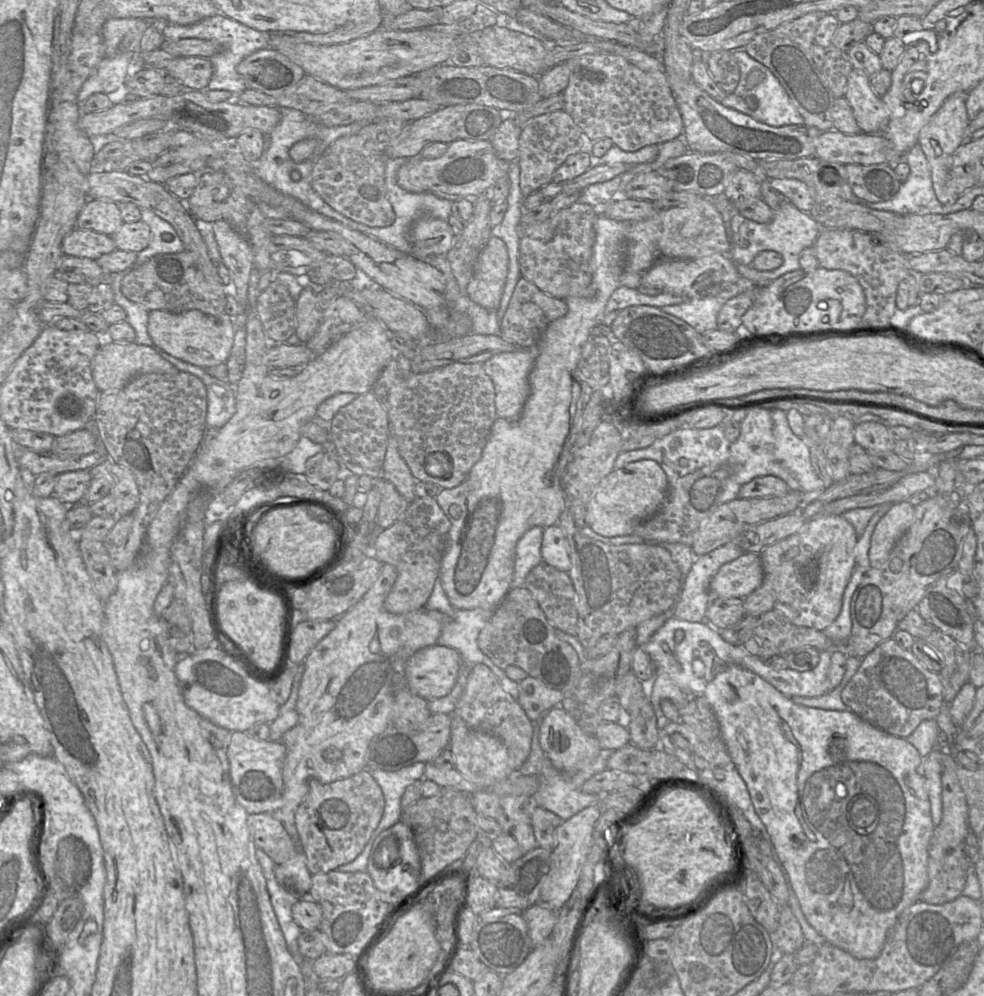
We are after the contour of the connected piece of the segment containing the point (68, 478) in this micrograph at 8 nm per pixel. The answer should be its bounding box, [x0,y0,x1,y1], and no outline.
[52,469,91,512]

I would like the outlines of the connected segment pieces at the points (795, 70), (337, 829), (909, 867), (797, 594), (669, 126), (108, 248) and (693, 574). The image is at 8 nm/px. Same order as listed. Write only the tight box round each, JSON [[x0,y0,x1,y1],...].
[[743,12,835,132],[295,770,384,875],[704,665,935,959],[759,515,858,631],[563,53,682,152],[61,227,117,260],[673,542,745,622]]

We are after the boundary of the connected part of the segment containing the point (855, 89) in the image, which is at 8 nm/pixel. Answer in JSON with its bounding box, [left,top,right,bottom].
[844,69,890,133]

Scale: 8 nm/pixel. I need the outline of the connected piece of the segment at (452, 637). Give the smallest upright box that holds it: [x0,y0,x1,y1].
[424,576,519,715]

